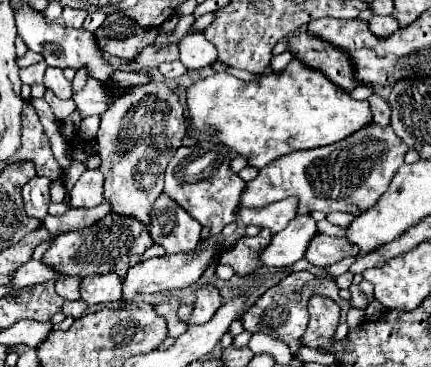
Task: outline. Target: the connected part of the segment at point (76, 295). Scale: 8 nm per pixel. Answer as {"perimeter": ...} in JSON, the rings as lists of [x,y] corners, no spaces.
{"perimeter":[[[62,277],[62,279],[58,279],[58,283],[56,283],[56,293],[58,293],[60,297],[68,299],[68,301],[80,299],[80,291],[78,291],[80,281],[82,281],[82,277]]]}

